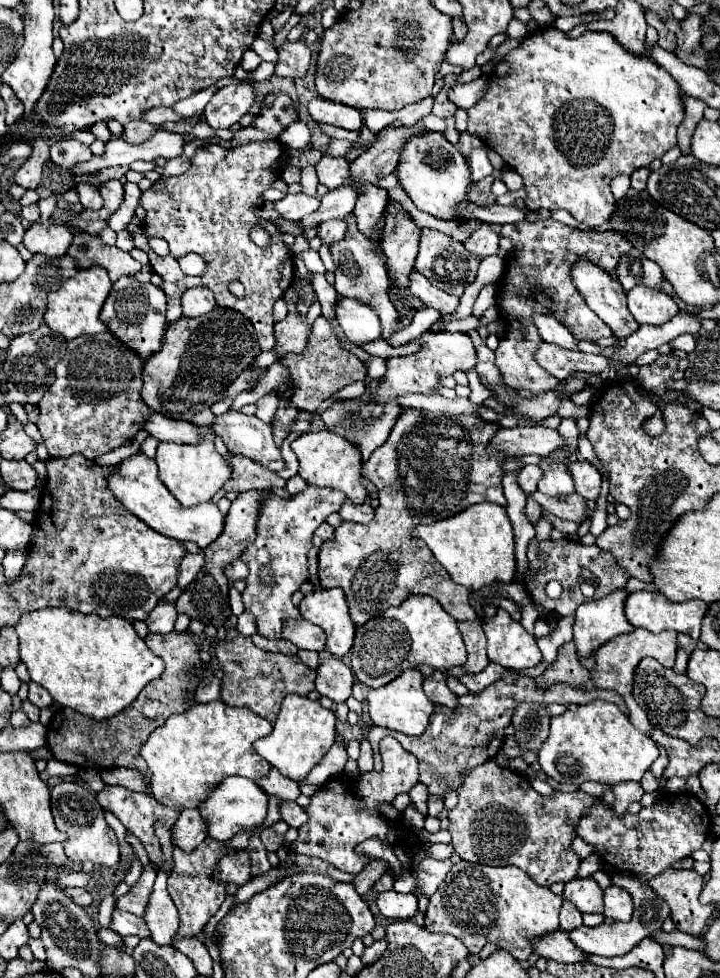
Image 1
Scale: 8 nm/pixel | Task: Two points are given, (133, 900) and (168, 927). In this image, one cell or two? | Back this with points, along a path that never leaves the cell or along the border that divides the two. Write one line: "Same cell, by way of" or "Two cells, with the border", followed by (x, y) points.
Two cells, with the border (143, 916), (143, 914), (145, 913), (146, 905), (150, 900), (150, 895), (152, 894), (153, 886), (159, 868)

